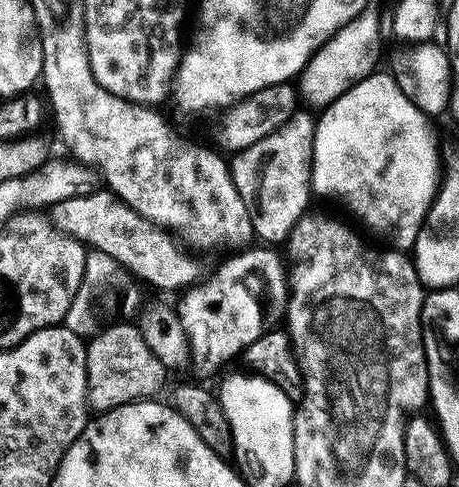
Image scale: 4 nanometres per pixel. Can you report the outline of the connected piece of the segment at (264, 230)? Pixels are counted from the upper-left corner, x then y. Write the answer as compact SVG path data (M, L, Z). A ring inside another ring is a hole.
M305 108L298 109L297 113L291 116L291 120L284 122L279 128L275 128L275 132L271 132L267 136L263 136L263 140L259 140L255 144L251 144L245 150L236 151L231 158L231 169L233 171L233 183L235 188L239 192L239 196L243 196L243 204L247 204L249 209L249 219L253 225L254 235L265 244L277 244L273 242L281 242L290 237L295 227L297 227L297 221L301 218L306 217L307 211L305 210L309 206L309 198L311 199L311 187L309 184L309 173L313 171L313 131L315 129L315 118L314 115L309 115L310 111Z

